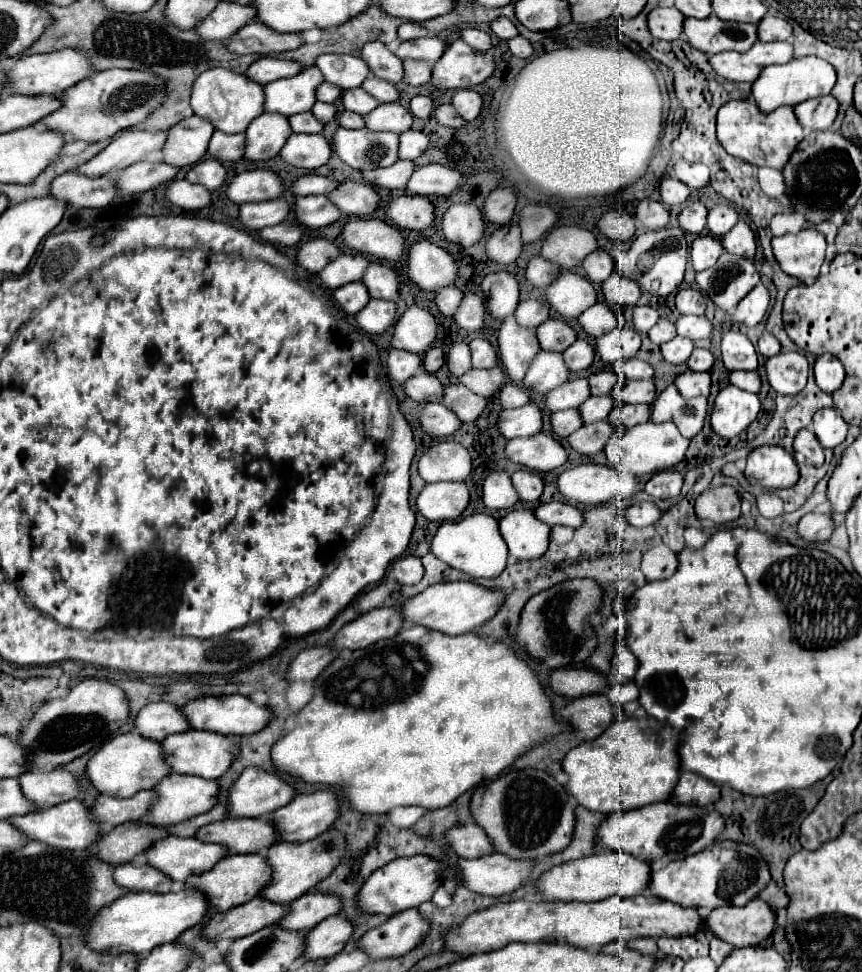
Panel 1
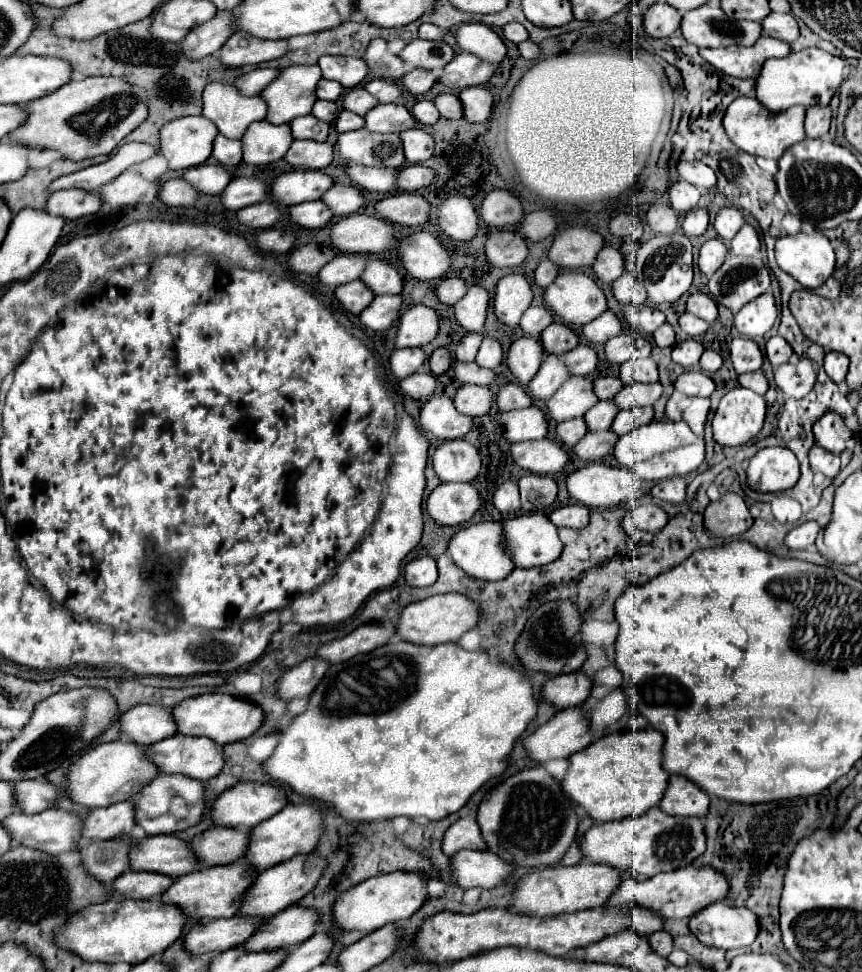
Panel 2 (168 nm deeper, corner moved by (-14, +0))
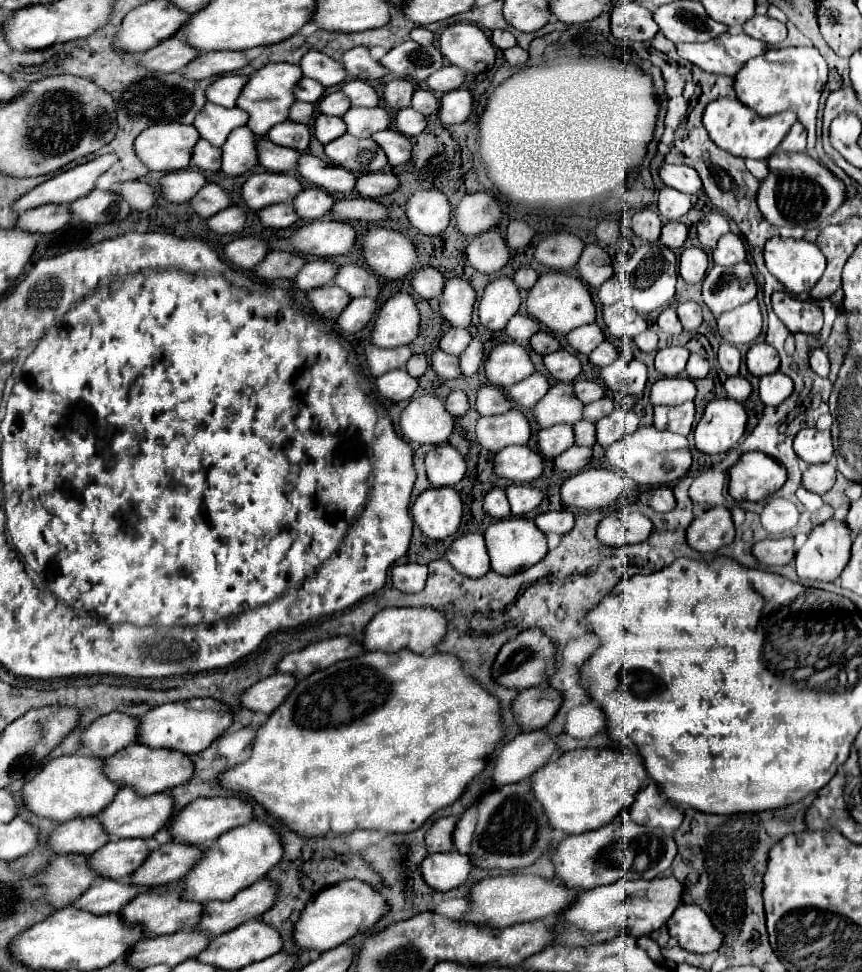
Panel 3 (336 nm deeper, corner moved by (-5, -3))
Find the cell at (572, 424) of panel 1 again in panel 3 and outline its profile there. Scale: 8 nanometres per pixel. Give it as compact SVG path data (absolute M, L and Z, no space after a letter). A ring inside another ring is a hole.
M556 424L538 432L538 448L544 456L556 458L574 446L574 430L570 424Z

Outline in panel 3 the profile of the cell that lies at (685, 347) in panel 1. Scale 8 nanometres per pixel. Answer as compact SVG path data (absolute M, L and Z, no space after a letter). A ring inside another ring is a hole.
M668 346L656 354L656 370L664 376L678 376L686 368L690 352L682 346Z

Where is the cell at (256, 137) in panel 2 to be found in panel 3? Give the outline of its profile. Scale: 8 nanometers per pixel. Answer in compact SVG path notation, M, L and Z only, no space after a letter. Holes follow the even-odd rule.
M240 126L230 132L222 146L222 172L228 176L240 176L258 164L258 136L248 126Z

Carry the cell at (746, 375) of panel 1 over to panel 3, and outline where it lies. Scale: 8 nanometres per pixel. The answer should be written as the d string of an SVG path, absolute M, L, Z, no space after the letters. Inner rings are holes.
M732 376L724 382L724 388L726 388L726 394L738 402L744 402L750 394L752 394L752 384L742 378L742 376Z

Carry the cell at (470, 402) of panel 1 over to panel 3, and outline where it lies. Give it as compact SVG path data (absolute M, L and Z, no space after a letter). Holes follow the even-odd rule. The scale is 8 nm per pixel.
M462 390L450 392L450 396L446 398L446 410L448 410L452 416L464 416L464 414L470 410L468 396L466 396Z

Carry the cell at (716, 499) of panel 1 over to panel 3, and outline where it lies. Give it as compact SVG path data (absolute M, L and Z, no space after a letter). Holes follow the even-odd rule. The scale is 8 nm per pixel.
M714 506L694 518L686 530L688 544L698 552L716 552L734 540L734 520L728 506Z

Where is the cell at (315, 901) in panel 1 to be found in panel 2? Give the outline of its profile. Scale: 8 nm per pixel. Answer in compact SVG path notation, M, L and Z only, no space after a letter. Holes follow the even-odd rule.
M287 907L259 925L259 929L239 947L249 953L287 949L307 941L315 933L315 925L317 917L309 909Z

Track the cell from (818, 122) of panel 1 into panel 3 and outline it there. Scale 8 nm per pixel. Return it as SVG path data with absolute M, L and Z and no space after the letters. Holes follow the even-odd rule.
M796 122L790 128L790 134L782 140L780 148L786 152L804 152L806 150L806 128L804 128L804 124Z

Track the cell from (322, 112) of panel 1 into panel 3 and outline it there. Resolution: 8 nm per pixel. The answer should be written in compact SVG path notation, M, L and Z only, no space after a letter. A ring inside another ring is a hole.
M294 102L294 106L290 108L290 120L300 122L300 124L308 124L314 118L314 104L308 102Z

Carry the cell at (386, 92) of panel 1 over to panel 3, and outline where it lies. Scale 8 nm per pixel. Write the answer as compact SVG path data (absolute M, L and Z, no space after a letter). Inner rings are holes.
M350 80L342 84L342 92L350 98L352 106L378 106L380 98L376 90L364 80Z

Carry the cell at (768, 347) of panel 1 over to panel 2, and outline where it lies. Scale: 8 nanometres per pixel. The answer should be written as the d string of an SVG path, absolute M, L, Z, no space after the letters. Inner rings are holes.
M777 335L777 337L771 337L767 341L765 355L767 355L767 359L769 359L769 363L773 367L779 367L779 365L783 365L783 363L789 361L789 357L793 355L793 349L787 345L787 341L783 337Z

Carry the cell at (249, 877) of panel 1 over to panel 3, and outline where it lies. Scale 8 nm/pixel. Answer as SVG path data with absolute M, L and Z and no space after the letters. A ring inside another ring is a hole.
M182 882L146 888L122 910L122 918L126 922L142 924L144 930L152 936L174 934L178 930L190 930L190 928L194 928L194 924L198 924L198 916L202 916L202 904L186 900L182 896Z

